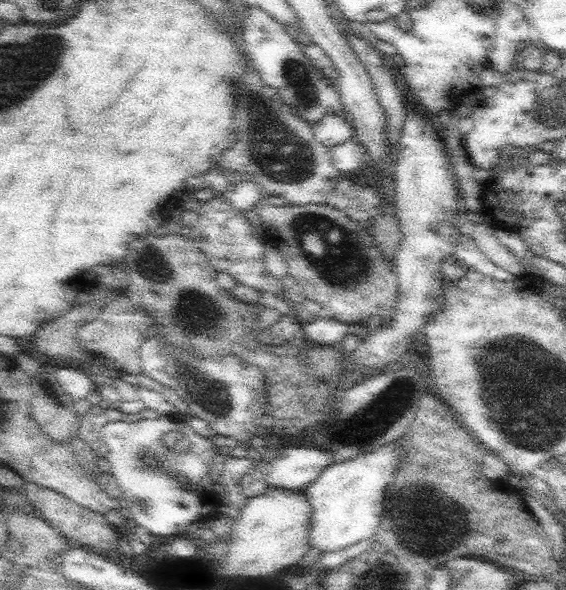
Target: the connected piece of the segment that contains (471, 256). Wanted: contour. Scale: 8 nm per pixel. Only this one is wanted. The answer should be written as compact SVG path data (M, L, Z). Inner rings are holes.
M459 236L457 247L454 253L468 268L473 268L478 272L493 276L498 280L507 280L511 278L511 274L503 268L498 267L479 249L475 239L471 236Z

